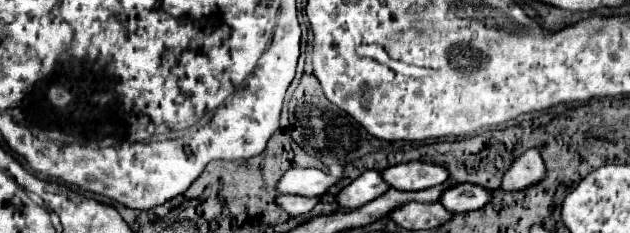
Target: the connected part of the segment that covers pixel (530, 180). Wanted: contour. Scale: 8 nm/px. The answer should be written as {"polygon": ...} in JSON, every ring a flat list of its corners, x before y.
{"polygon":[[536,148,522,154,510,170,504,174,502,188,504,190,526,190,546,178,546,166]]}

